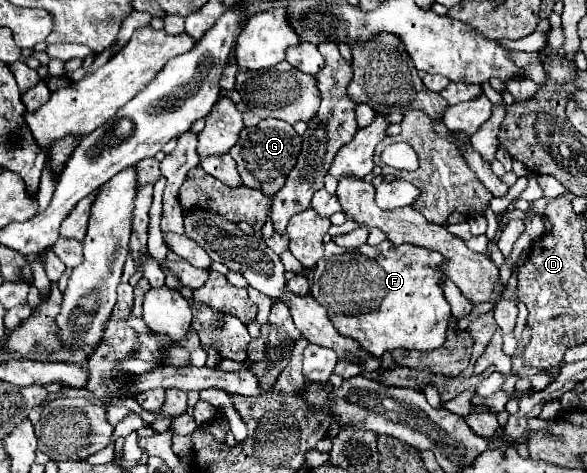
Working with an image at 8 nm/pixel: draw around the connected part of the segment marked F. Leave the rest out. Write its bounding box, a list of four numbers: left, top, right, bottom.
[308,240,450,358]

